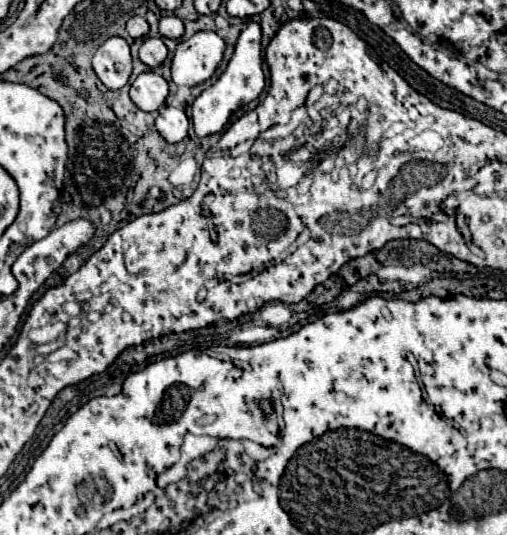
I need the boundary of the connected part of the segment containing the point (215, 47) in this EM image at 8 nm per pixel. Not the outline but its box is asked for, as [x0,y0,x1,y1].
[171,32,225,86]

